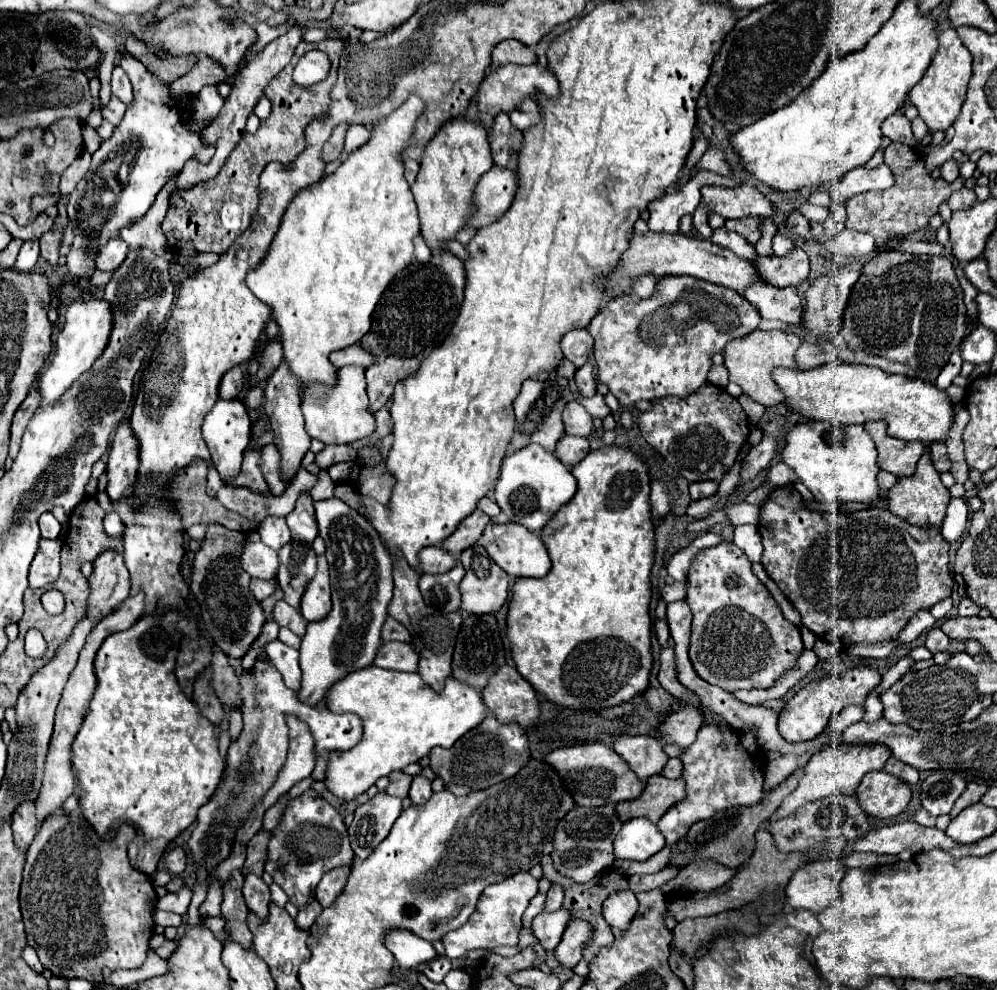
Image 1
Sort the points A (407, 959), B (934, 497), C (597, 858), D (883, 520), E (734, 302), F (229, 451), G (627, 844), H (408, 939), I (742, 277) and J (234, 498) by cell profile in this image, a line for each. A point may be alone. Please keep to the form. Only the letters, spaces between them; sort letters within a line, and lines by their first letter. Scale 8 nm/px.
A H
B
C
D
E
F
G
I
J

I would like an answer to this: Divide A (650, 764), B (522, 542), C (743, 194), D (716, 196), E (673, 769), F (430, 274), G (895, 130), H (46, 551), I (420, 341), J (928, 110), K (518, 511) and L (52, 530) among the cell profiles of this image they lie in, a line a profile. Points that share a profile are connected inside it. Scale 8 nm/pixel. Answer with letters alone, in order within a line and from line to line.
A
B
C D
E
F I
G
H
J
K
L

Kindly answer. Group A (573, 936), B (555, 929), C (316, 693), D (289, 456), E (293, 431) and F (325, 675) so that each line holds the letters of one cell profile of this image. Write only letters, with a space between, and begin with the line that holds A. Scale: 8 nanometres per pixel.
A
B
C F
D E

